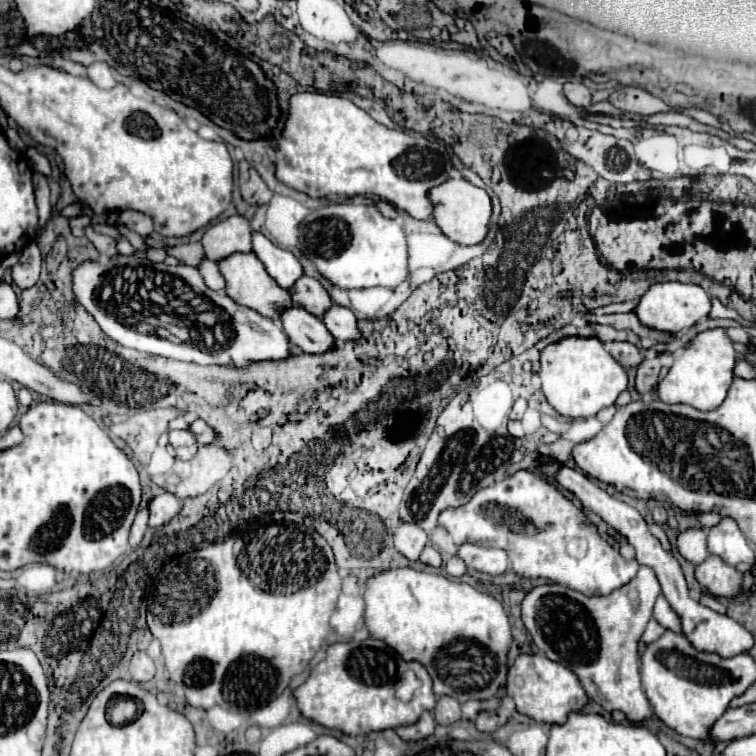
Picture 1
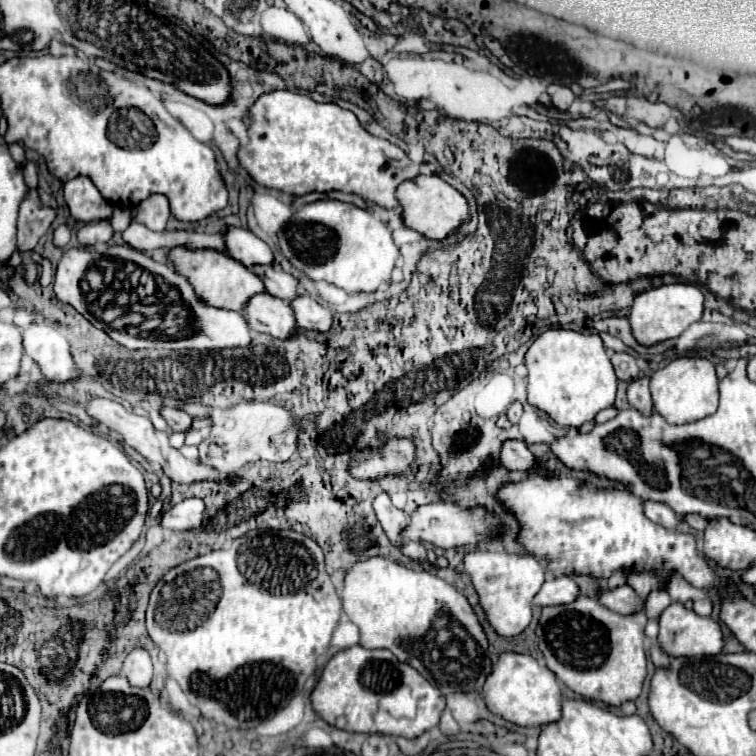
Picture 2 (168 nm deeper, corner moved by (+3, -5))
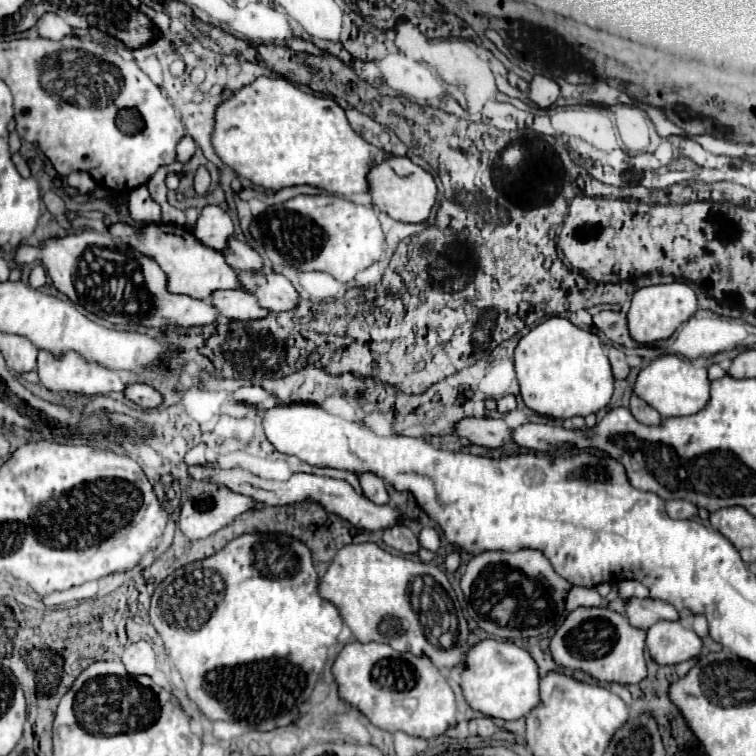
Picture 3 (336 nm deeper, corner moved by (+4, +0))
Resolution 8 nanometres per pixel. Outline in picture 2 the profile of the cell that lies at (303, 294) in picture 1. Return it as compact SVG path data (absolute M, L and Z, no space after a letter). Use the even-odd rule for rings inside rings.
M259 265L249 267L253 273L259 273L259 277L263 277L263 283L267 285L267 291L273 297L279 297L283 301L293 301L295 297L299 297L299 281L275 267L267 267L267 269L259 269Z

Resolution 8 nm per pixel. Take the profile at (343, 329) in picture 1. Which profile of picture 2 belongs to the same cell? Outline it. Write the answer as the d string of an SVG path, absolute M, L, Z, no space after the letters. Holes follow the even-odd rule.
M309 295L297 297L295 301L291 301L291 307L295 311L295 319L297 319L297 325L301 329L325 333L333 327L333 311L323 307L321 303L317 303Z

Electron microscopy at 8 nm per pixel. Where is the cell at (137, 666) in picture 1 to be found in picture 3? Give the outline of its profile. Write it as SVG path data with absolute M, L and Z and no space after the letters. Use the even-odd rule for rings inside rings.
M136 642L130 644L126 648L126 652L122 654L122 662L126 666L126 670L134 676L138 674L146 674L152 676L156 670L156 658L154 658L154 650L148 642Z

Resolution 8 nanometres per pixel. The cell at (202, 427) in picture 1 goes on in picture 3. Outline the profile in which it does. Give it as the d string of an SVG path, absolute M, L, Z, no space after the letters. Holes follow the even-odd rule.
M128 384L124 388L124 398L132 400L134 404L138 404L142 408L156 408L162 402L160 392L156 392L154 388L150 388L146 384Z

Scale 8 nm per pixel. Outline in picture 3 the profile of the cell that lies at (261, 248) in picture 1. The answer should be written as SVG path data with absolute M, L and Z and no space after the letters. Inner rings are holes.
M204 206L196 224L192 226L192 234L202 244L214 250L224 250L232 232L234 232L234 226L230 216L218 206Z

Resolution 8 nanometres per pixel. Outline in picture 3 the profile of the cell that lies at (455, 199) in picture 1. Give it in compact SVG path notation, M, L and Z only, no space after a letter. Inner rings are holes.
M388 156L384 162L380 162L368 172L366 180L374 208L386 212L388 216L400 222L424 222L430 214L430 208L434 206L438 192L434 178L426 170L422 170L410 158L400 158L400 156Z

